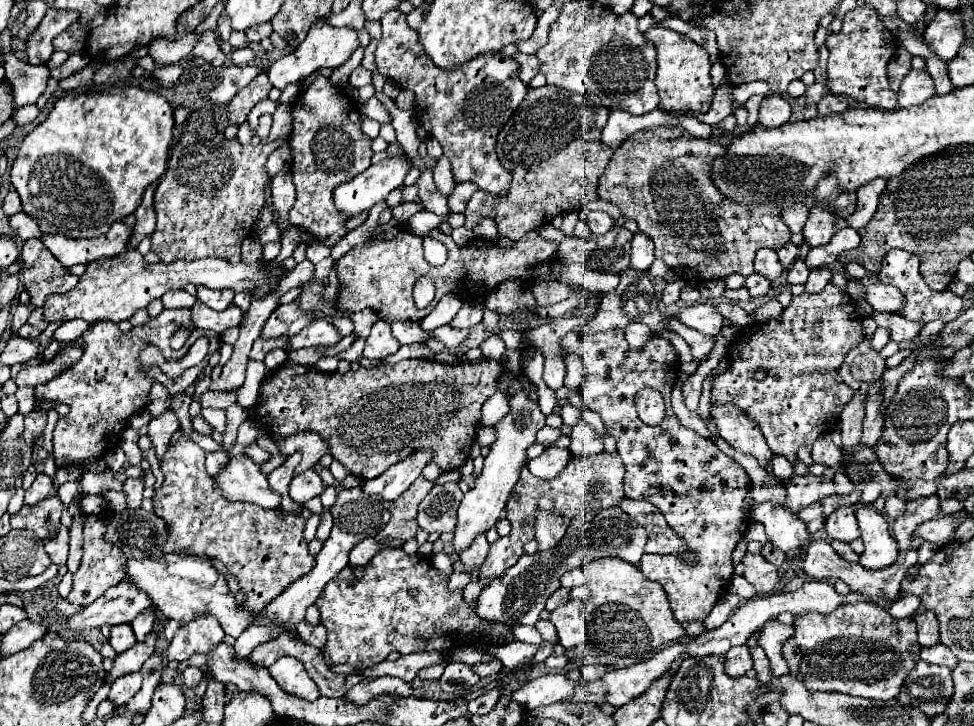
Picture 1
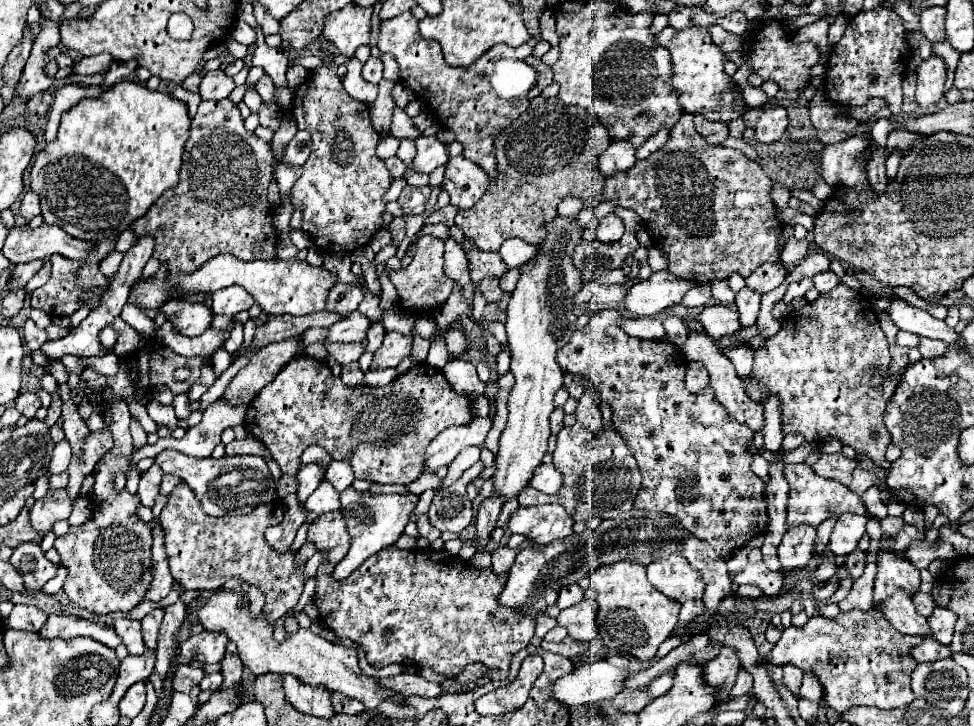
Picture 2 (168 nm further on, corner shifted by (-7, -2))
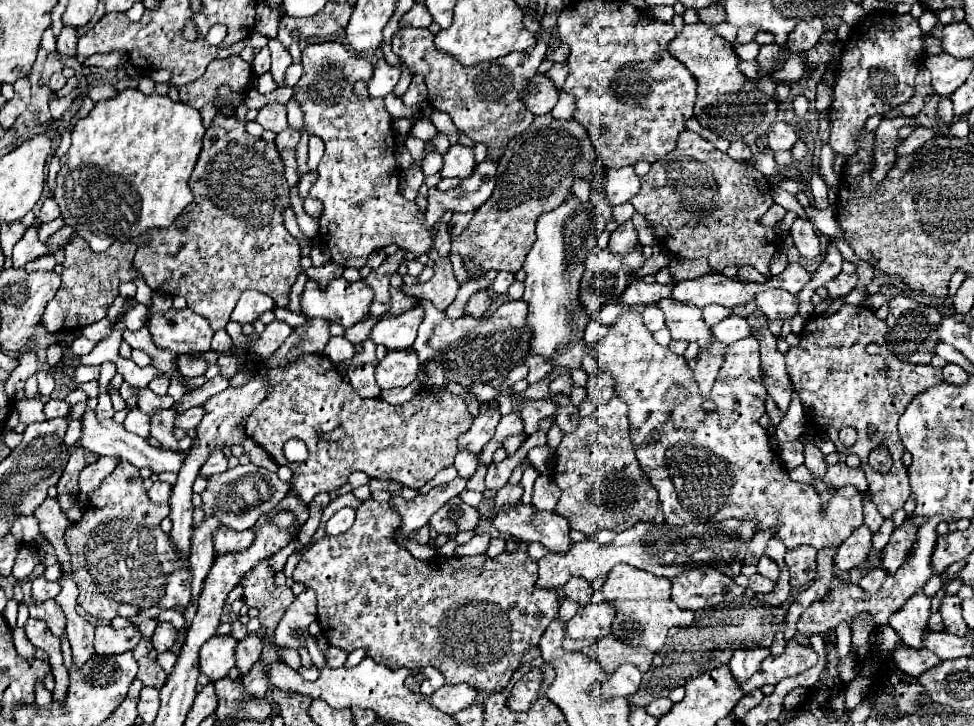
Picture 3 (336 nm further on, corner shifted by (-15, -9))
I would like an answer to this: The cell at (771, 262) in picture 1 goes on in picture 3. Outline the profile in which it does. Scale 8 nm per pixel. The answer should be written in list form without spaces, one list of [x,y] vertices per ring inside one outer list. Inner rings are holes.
[[[778,288],[764,290],[764,294],[756,294],[756,306],[764,312],[768,320],[776,320],[776,318],[786,320],[798,314],[796,298],[786,290],[778,290]]]

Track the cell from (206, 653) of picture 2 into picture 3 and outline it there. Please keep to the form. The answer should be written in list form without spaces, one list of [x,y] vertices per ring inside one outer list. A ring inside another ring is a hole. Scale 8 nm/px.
[[[214,636],[200,648],[200,672],[204,672],[212,682],[226,678],[228,670],[234,666],[236,640],[232,636]]]

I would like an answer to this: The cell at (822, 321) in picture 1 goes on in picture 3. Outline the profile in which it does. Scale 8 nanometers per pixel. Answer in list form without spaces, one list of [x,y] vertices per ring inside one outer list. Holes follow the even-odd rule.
[[[846,304],[836,314],[812,314],[806,318],[800,332],[800,346],[790,348],[784,358],[788,376],[812,426],[834,442],[837,452],[841,453],[844,449],[844,454],[855,454],[862,460],[868,490],[872,490],[872,502],[884,518],[892,518],[892,514],[910,498],[908,470],[902,464],[904,446],[900,442],[896,422],[916,394],[942,382],[942,368],[934,368],[930,364],[914,366],[910,362],[904,366],[904,362],[888,350],[886,332],[886,322],[880,320],[874,310]],[[868,344],[878,344],[880,352],[868,354]],[[884,368],[888,368],[888,372],[884,372]],[[844,426],[854,426],[858,430],[858,442],[850,448],[843,446],[838,437]],[[868,426],[876,426],[876,432],[870,434]],[[878,444],[884,444],[892,452],[892,472],[888,474],[876,472],[868,464],[868,454]]]

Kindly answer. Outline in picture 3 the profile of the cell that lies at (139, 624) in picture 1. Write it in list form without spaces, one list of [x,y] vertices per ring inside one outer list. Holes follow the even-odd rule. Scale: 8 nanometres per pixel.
[[[160,622],[156,626],[156,632],[152,636],[152,646],[154,650],[160,654],[164,650],[168,650],[172,644],[176,642],[176,628],[170,622]]]

